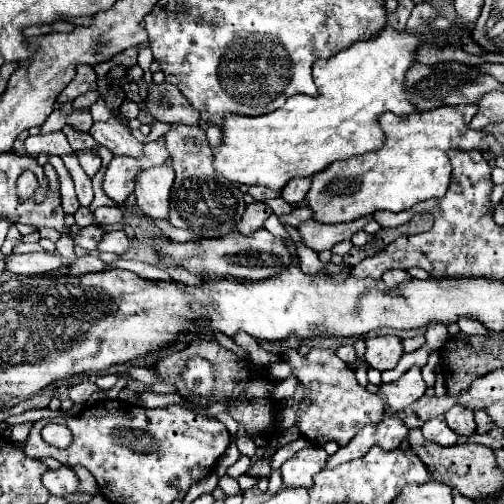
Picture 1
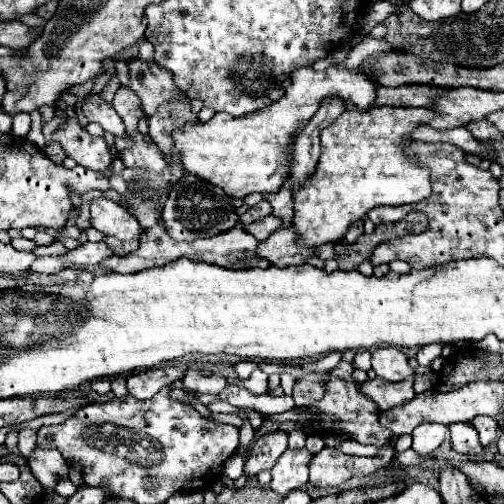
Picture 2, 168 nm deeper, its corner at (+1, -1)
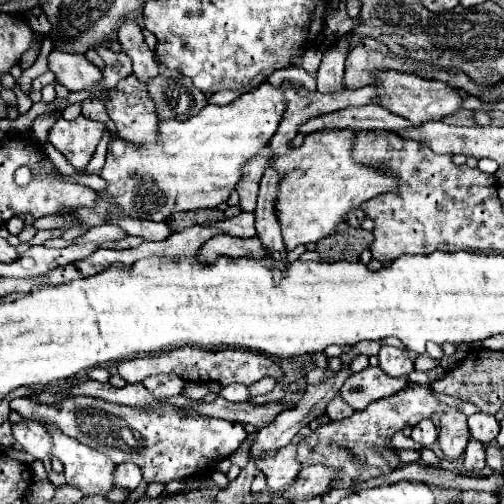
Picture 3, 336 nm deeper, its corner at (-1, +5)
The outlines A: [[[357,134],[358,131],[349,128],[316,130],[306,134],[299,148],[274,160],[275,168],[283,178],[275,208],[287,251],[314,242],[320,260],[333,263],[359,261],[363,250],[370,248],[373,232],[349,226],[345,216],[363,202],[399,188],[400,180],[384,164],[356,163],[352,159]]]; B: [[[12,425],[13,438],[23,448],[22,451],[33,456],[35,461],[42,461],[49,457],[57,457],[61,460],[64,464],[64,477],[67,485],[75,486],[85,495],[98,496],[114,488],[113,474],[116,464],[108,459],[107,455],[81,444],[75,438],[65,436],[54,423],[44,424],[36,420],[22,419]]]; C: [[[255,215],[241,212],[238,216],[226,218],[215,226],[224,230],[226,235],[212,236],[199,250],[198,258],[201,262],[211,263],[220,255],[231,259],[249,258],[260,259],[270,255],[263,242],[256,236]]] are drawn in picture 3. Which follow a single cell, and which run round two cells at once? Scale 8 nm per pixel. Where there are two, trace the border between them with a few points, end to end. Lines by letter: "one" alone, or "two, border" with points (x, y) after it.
A: two, border (344, 223), (342, 222), (333, 234), (318, 239), (315, 242)
B: two, border (45, 424), (44, 427), (51, 438), (52, 456)
C: two, border (226, 234), (236, 236), (255, 235)

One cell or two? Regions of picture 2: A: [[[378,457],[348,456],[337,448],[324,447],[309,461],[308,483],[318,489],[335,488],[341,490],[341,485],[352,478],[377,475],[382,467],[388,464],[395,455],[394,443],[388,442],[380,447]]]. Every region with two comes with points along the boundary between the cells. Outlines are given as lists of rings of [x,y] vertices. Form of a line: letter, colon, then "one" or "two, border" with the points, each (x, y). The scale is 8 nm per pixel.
A: one

